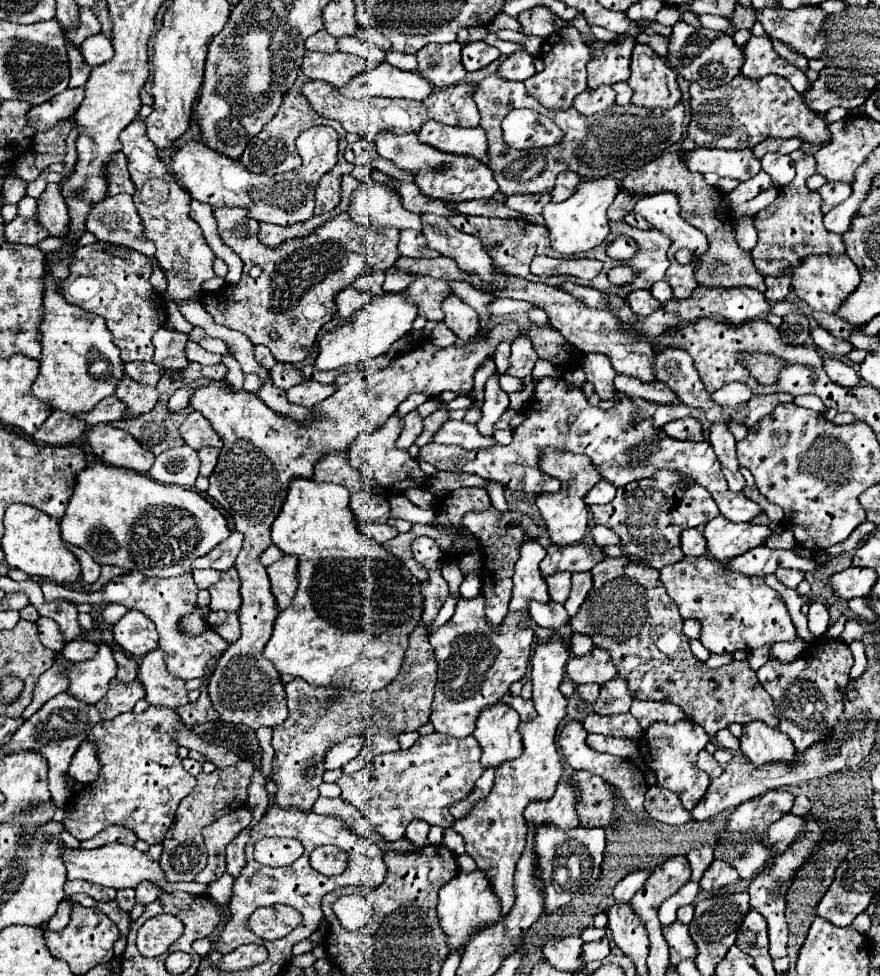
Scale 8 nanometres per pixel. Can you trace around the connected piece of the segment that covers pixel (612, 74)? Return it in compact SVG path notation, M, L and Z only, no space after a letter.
M581 34L585 44L593 50L593 60L587 66L589 88L597 88L601 84L615 84L629 78L629 52L635 46L635 36L619 36L611 42L597 42L591 36Z

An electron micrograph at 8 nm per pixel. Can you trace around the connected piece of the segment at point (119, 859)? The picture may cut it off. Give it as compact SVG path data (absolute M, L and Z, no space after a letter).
M105 844L99 850L69 850L63 848L63 858L65 858L65 866L67 866L67 878L69 880L87 880L93 884L101 884L101 886L111 886L111 888L137 888L141 882L153 882L155 886L159 886L163 892L189 892L189 894L205 894L207 886L205 884L187 884L187 882L169 882L165 878L165 872L161 870L159 862L151 860L145 852L139 852L133 846L123 846L123 844Z

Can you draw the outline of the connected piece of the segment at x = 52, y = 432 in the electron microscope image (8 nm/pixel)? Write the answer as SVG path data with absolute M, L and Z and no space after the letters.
M53 410L43 426L33 434L33 438L49 446L65 446L77 440L85 432L85 428L87 424L83 420L63 414L61 410Z

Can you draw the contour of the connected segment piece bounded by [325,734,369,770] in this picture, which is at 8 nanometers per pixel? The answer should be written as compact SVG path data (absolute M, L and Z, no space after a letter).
M361 734L361 736L351 736L345 738L343 742L335 744L327 756L325 756L325 768L333 770L333 768L341 768L343 764L347 764L349 760L353 760L365 746L365 742L369 742L369 736Z

